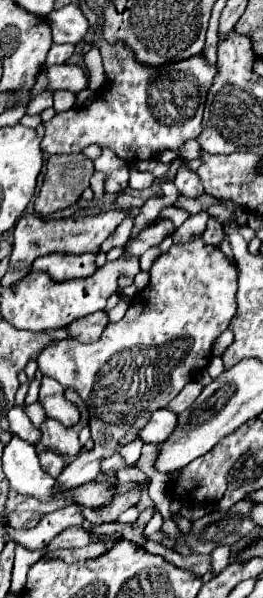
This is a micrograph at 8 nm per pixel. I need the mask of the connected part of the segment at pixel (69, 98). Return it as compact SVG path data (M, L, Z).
M59 90L54 92L53 107L56 113L71 109L76 102L76 94L67 90Z

